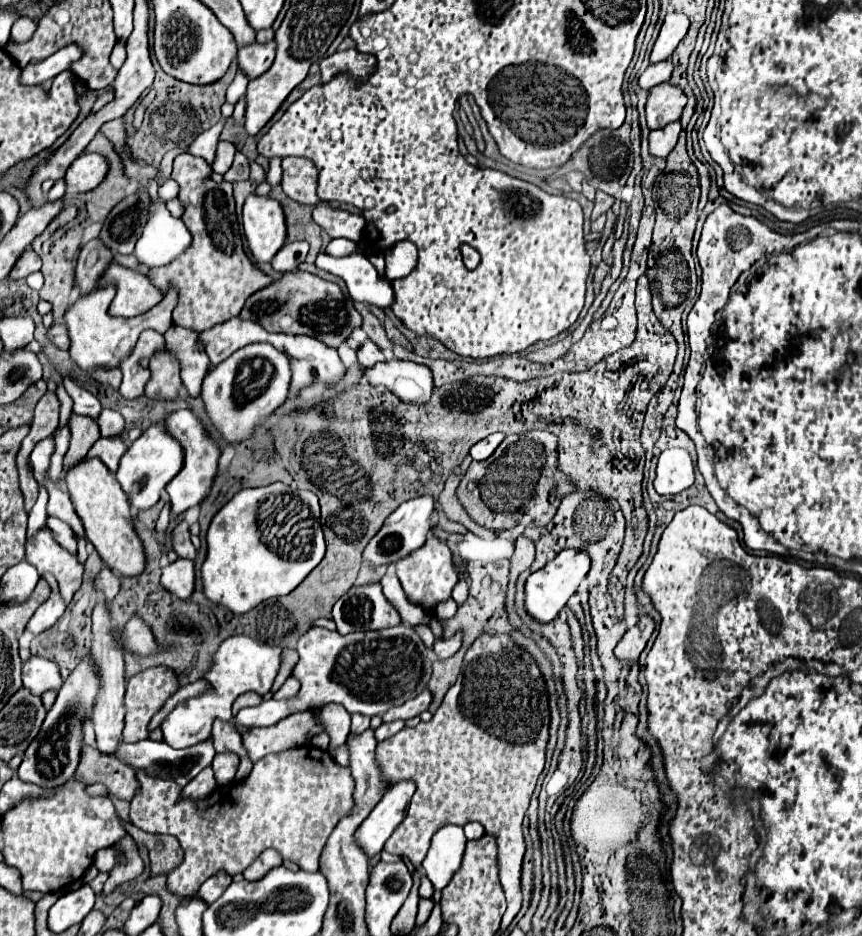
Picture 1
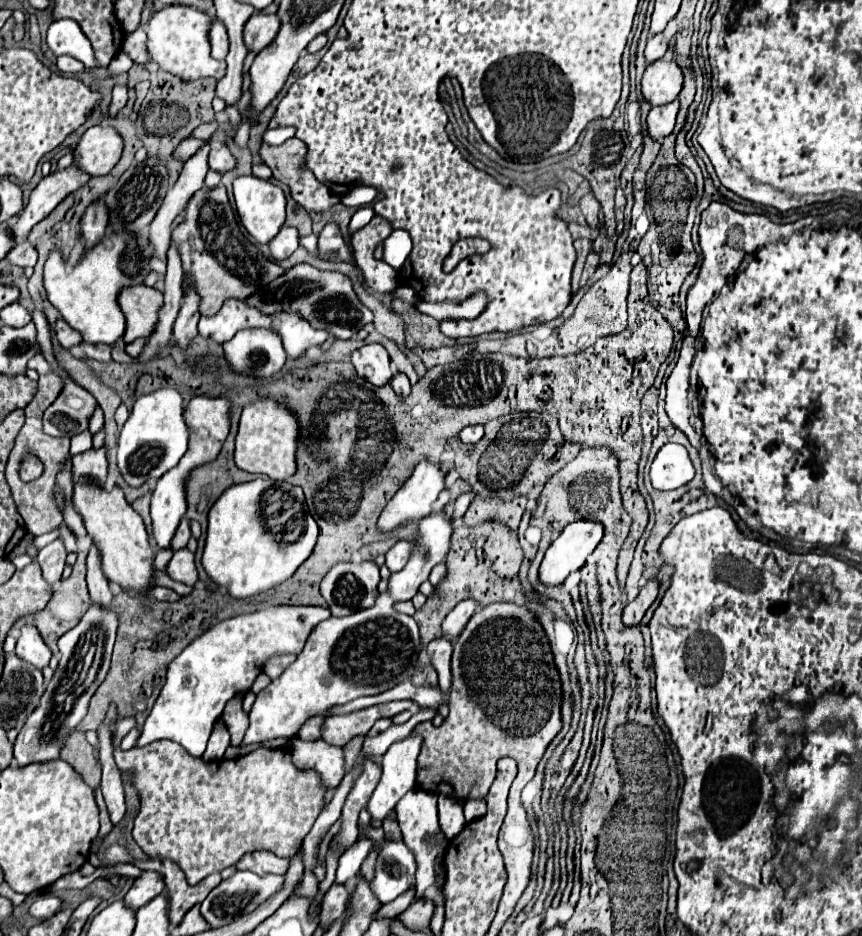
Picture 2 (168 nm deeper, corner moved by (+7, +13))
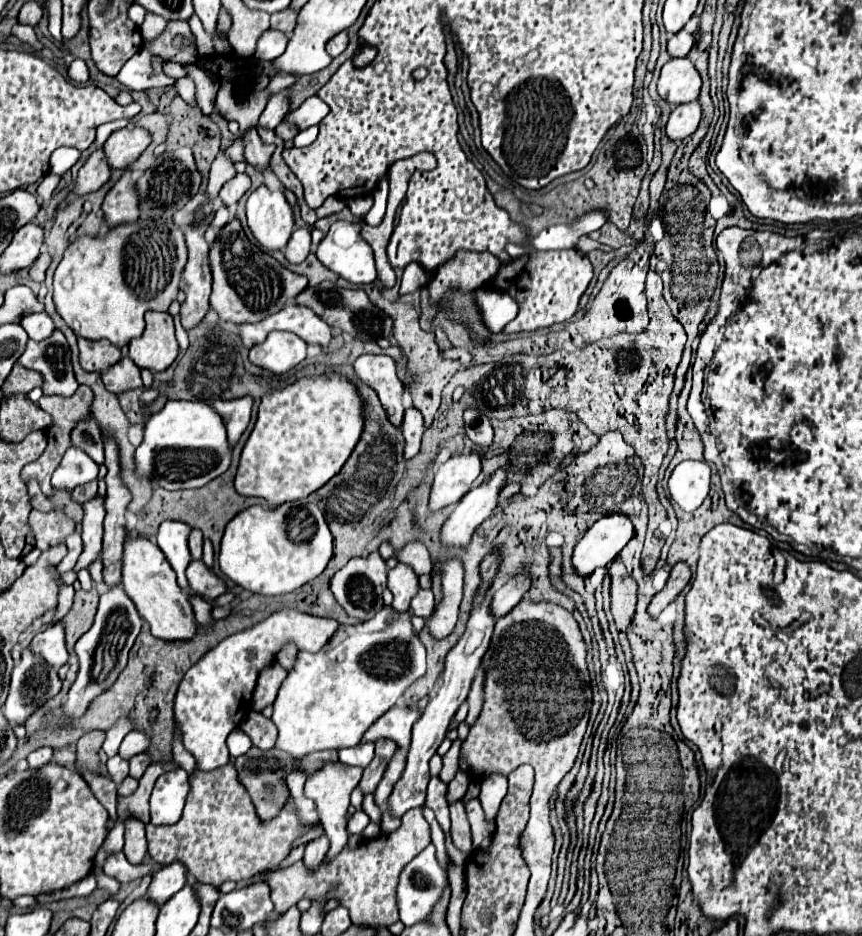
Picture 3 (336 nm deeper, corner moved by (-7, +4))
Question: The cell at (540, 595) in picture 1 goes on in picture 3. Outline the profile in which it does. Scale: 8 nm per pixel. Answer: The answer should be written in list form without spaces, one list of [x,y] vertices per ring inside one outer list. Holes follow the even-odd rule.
[[[622,513],[602,517],[576,543],[572,553],[572,567],[580,577],[588,577],[594,569],[608,565],[632,539],[634,527]]]

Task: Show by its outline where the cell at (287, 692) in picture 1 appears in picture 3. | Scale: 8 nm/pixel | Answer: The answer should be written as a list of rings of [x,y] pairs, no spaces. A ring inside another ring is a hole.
[[[286,645],[278,655],[276,655],[276,659],[278,659],[278,663],[286,669],[286,671],[292,671],[292,667],[294,667],[294,663],[296,663],[296,655],[298,655],[298,649],[296,649],[296,645]]]

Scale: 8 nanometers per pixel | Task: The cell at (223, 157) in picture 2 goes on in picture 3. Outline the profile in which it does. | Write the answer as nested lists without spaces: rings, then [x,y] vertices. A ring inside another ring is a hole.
[[[236,173],[230,181],[226,181],[220,189],[220,201],[228,207],[236,205],[238,199],[250,189],[250,177],[246,173]]]

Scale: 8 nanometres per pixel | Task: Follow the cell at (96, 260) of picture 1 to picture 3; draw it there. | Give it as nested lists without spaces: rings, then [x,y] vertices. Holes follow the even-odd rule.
[[[128,171],[108,191],[108,195],[102,203],[102,211],[106,215],[106,223],[110,229],[138,219],[138,195],[136,195],[136,187],[134,187]]]

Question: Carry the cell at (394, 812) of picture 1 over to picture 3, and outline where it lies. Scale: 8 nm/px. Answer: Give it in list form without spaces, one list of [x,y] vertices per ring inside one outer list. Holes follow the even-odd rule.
[[[496,555],[486,557],[480,567],[482,567],[484,585],[480,587],[480,591],[478,591],[478,595],[474,599],[474,607],[472,607],[472,613],[470,613],[470,619],[468,619],[464,635],[460,637],[456,647],[446,657],[444,685],[440,687],[438,695],[428,701],[428,705],[422,711],[422,717],[414,723],[412,743],[410,743],[408,757],[406,757],[406,769],[404,769],[402,777],[396,781],[396,785],[394,785],[394,789],[392,789],[390,797],[388,797],[388,811],[390,811],[392,817],[402,817],[408,809],[424,805],[424,801],[426,801],[426,785],[430,781],[428,761],[432,759],[432,755],[436,753],[440,743],[444,741],[448,725],[450,725],[456,709],[466,701],[468,691],[470,691],[470,683],[472,683],[472,679],[474,679],[474,675],[476,675],[476,671],[480,667],[480,659],[482,659],[482,655],[488,649],[488,643],[490,643],[490,637],[492,637],[492,629],[494,629],[494,617],[490,617],[490,607],[488,607],[488,603],[484,603],[484,599],[486,599],[488,585],[490,585],[490,581],[492,581],[492,577],[494,577],[494,573],[498,569]]]

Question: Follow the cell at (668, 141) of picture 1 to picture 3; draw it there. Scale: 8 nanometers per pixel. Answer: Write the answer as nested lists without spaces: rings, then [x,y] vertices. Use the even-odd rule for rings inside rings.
[[[692,101],[692,103],[686,103],[686,105],[674,107],[672,113],[670,113],[668,125],[666,125],[666,135],[672,141],[686,139],[698,127],[700,117],[702,117],[702,109],[700,109],[698,101]]]

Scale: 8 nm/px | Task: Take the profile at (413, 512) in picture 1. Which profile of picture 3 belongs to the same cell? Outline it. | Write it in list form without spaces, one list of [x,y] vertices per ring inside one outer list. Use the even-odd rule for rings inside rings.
[[[468,453],[468,455],[452,455],[448,461],[444,461],[432,481],[430,489],[430,511],[442,511],[462,499],[464,493],[468,493],[470,485],[480,475],[480,455]]]

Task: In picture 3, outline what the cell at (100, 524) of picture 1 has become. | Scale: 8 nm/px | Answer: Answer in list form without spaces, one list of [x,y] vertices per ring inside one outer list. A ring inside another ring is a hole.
[[[126,533],[124,541],[124,559],[122,559],[122,587],[126,595],[134,601],[140,617],[150,623],[154,637],[160,639],[190,639],[196,633],[196,621],[192,613],[192,605],[188,601],[188,593],[176,583],[174,569],[166,561],[166,555],[152,543],[148,537],[132,537]]]

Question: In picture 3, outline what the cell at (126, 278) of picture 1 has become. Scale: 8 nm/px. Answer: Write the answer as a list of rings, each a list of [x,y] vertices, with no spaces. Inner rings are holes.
[[[148,311],[146,315],[146,331],[140,339],[130,341],[130,359],[140,369],[164,371],[172,365],[178,355],[178,343],[174,337],[174,319],[170,313]]]

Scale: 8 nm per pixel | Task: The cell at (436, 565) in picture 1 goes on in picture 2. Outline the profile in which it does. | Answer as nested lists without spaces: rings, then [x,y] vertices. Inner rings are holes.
[[[400,540],[398,544],[394,544],[388,552],[386,552],[386,566],[390,572],[400,572],[408,558],[410,558],[410,550],[412,550],[412,544],[408,540]]]

